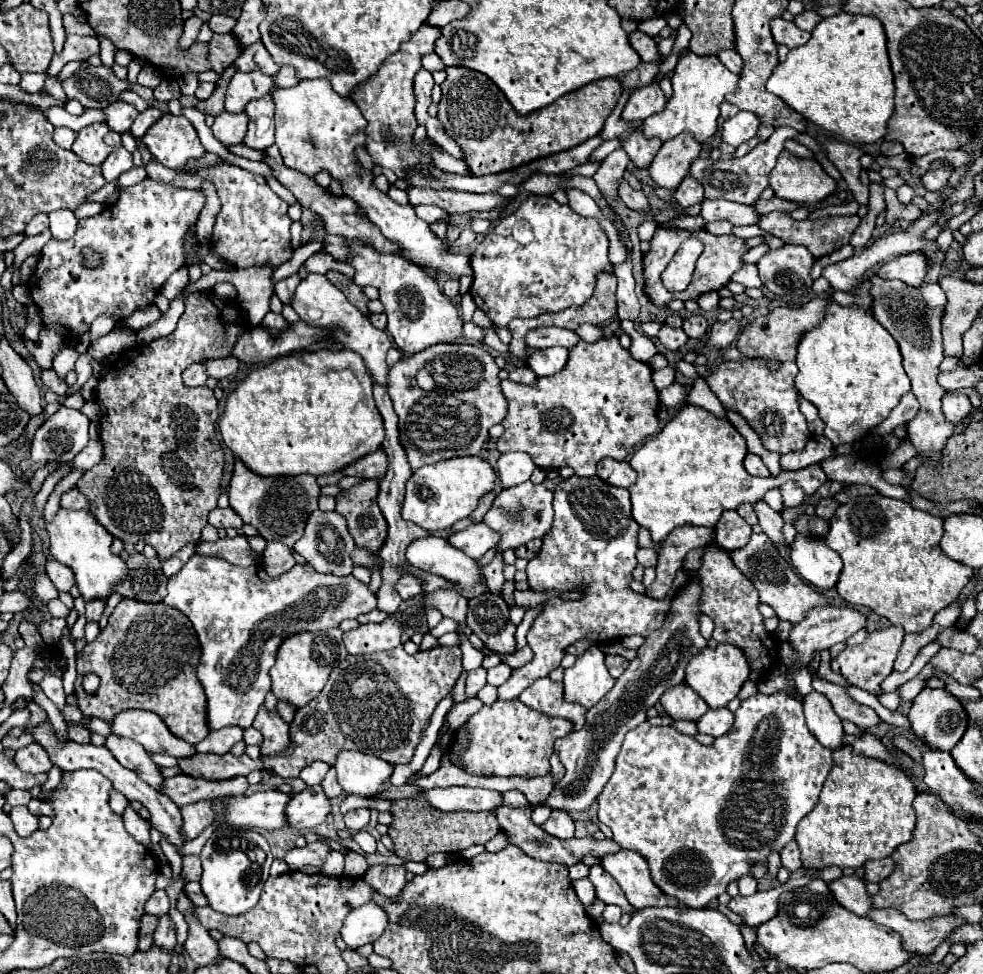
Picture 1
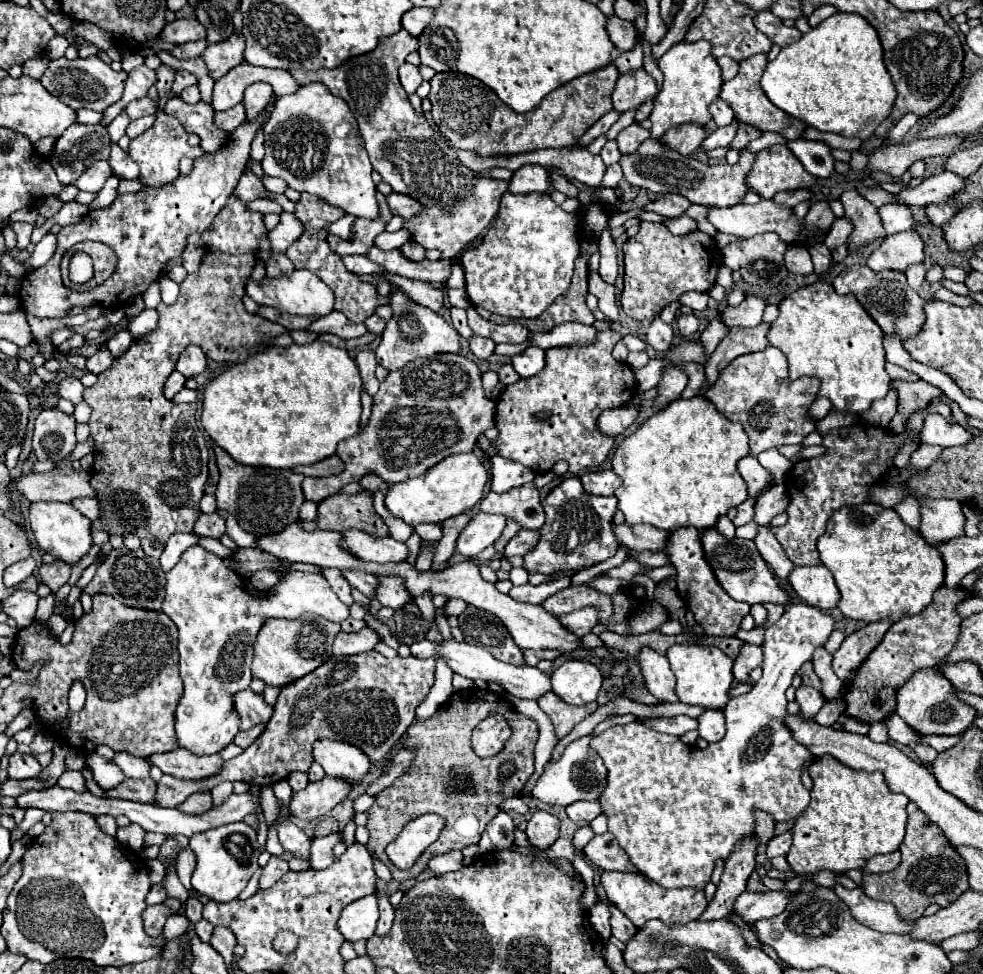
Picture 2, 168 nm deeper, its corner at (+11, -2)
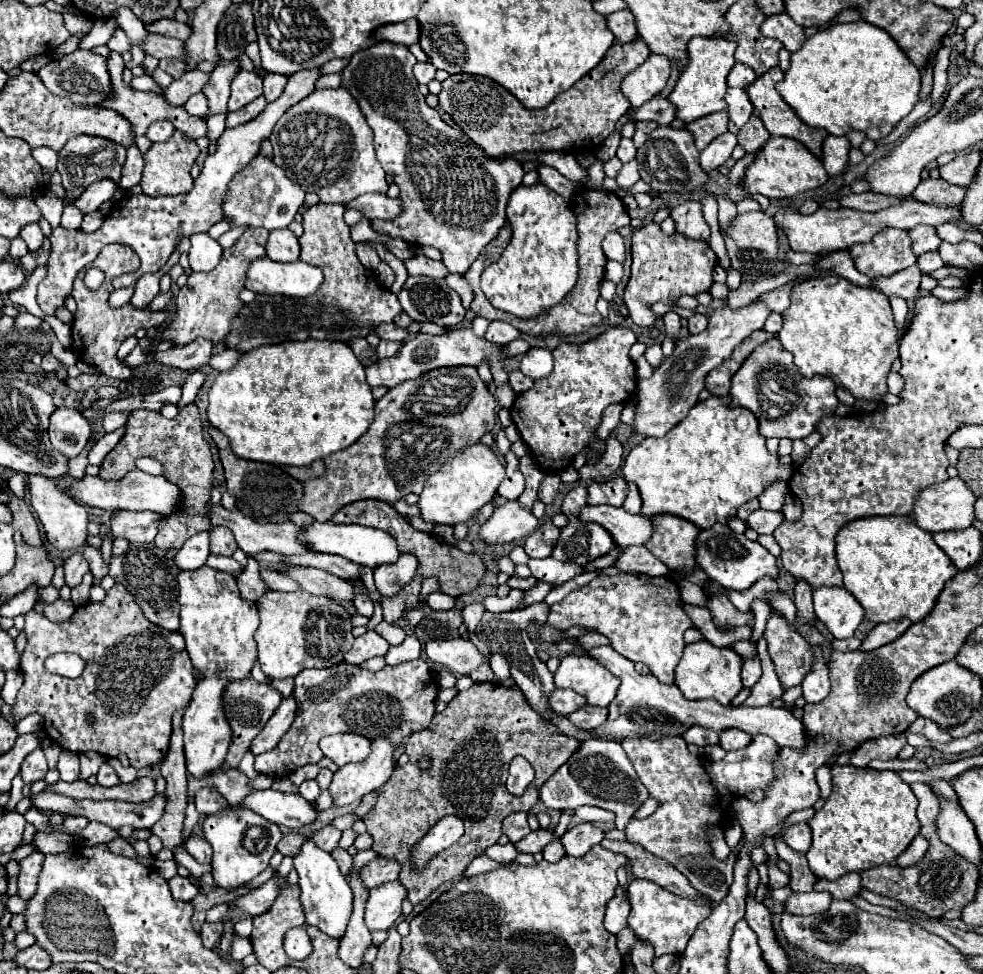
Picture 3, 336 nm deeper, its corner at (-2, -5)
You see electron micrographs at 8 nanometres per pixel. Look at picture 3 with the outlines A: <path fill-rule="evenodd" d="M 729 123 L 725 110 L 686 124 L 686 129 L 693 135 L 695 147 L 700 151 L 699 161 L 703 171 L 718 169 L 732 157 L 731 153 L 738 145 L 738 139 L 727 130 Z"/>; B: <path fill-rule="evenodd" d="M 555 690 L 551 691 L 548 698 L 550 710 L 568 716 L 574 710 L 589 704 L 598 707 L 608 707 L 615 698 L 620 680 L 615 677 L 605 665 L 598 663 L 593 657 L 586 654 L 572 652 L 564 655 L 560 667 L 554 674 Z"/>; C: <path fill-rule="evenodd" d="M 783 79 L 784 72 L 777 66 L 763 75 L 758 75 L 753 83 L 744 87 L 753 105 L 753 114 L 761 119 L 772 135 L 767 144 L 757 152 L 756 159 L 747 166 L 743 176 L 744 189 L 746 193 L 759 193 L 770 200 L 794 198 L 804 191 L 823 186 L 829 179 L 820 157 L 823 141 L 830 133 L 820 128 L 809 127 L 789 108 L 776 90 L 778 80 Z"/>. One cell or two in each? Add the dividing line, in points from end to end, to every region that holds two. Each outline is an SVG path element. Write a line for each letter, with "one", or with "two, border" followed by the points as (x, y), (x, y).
A: two, border (727, 131), (714, 138), (700, 152)
B: two, border (556, 688), (571, 688), (580, 694), (586, 703)
C: two, border (772, 136), (788, 136), (799, 140), (819, 158)

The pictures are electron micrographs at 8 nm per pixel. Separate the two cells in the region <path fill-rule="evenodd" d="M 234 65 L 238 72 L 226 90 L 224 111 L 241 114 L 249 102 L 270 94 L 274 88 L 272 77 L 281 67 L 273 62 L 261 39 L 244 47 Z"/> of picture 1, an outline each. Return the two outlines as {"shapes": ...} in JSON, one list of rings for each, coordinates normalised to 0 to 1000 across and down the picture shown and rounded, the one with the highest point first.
{"shapes":[[[[264,40],[262,43],[248,48],[245,57],[238,64],[242,74],[258,74],[263,73],[267,76],[277,78],[286,72],[273,55],[272,49]]],[[[240,74],[230,92],[228,114],[233,117],[248,116],[253,105],[275,97],[279,90],[277,78],[258,74]]]]}

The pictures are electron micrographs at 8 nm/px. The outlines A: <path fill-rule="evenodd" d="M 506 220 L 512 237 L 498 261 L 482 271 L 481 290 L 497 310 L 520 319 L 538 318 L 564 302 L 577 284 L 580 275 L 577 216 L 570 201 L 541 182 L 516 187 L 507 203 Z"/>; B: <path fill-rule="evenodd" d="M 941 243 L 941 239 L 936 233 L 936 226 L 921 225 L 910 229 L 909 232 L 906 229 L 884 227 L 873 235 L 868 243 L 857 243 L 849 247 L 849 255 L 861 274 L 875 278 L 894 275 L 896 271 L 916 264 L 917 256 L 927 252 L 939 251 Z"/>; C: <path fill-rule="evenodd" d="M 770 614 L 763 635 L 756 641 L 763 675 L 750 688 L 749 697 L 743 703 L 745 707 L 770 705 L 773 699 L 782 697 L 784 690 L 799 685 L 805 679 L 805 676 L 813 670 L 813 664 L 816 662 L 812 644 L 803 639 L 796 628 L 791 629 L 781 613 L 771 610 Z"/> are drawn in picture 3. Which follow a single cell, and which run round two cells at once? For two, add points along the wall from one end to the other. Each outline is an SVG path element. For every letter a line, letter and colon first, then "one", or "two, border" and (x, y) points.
A: one
B: two, border (908, 232), (908, 238), (911, 243), (909, 248), (916, 256)
C: two, border (763, 635), (768, 643), (768, 652), (774, 665), (774, 670), (784, 689)

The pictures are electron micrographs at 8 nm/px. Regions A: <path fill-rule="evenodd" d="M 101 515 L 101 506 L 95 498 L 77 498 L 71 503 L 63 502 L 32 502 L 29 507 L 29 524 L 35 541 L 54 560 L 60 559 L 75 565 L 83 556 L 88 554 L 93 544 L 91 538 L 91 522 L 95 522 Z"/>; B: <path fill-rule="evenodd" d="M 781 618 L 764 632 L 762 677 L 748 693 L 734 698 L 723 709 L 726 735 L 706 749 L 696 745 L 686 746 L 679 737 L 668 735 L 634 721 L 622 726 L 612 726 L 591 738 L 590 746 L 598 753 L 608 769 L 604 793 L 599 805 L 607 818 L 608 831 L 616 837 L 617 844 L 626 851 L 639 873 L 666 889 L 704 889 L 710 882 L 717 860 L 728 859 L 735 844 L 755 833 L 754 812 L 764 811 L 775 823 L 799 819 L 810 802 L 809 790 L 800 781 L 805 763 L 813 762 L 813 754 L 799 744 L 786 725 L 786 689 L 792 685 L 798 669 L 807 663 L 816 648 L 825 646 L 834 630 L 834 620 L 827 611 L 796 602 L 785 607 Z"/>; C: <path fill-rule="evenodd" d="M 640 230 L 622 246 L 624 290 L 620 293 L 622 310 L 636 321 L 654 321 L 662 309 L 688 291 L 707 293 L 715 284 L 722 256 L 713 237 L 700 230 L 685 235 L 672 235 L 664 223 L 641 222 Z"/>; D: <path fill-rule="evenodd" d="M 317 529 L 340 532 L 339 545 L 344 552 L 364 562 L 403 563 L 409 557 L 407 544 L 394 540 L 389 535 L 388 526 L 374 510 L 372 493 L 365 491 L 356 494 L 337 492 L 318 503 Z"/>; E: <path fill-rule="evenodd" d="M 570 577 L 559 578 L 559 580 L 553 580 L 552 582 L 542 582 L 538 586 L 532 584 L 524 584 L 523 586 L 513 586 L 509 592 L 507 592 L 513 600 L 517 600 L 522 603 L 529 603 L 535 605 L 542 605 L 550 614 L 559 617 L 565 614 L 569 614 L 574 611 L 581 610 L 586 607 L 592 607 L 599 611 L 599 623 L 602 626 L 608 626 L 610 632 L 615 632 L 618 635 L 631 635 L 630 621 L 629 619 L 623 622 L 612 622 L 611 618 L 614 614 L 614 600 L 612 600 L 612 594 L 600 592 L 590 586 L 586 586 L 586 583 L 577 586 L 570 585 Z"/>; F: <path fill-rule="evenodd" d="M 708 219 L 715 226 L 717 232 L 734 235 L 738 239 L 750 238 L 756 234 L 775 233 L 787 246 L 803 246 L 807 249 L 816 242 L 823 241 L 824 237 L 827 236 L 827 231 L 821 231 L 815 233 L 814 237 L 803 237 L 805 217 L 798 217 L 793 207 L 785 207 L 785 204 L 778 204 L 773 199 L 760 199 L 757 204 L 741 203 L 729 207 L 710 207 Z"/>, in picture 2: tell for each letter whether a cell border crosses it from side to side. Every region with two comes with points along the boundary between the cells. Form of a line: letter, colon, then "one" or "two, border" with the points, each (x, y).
A: two, border (71, 503), (81, 513), (90, 523)
B: one
C: one
D: two, border (340, 532), (349, 527), (356, 527), (378, 537), (389, 535)
E: two, border (570, 586), (568, 585), (552, 593), (540, 604)
F: one

